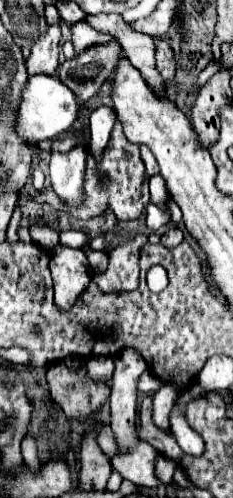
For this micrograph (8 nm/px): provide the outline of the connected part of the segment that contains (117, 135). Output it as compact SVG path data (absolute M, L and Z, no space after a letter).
M116 123L110 135L108 145L104 147L102 159L96 163L96 159L92 157L92 153L88 153L88 167L86 167L86 183L84 183L84 191L86 191L86 203L82 203L82 207L66 207L66 203L62 203L62 199L58 199L58 195L54 195L52 187L46 187L44 191L37 192L32 199L38 203L46 203L50 207L54 207L56 211L68 213L76 219L86 221L88 217L98 217L104 215L106 209L110 209L118 221L134 221L142 215L146 203L150 203L150 193L148 193L148 173L144 169L144 163L140 159L140 147L134 147L124 131L122 125Z

